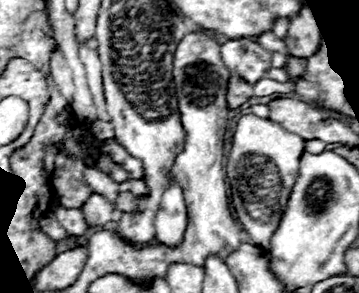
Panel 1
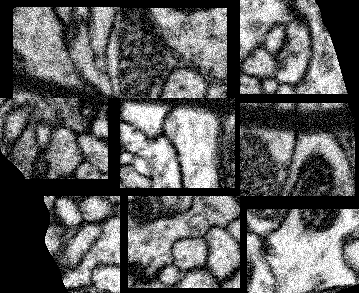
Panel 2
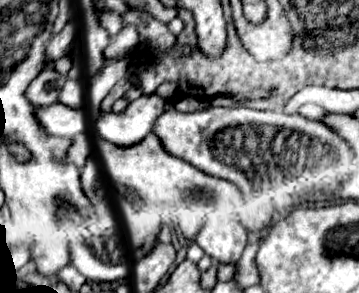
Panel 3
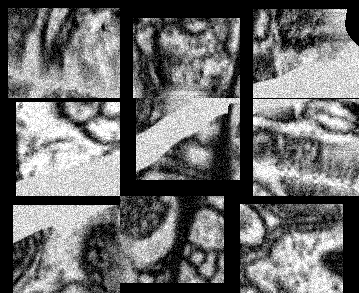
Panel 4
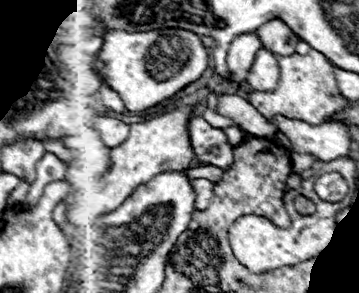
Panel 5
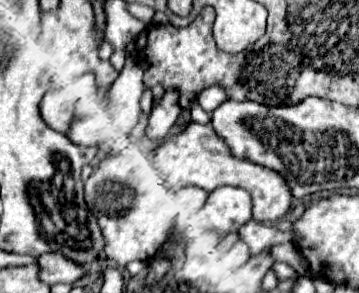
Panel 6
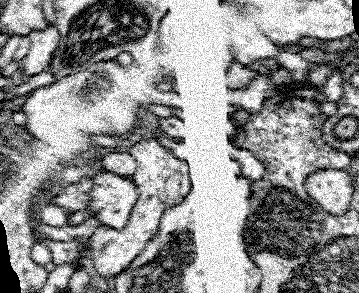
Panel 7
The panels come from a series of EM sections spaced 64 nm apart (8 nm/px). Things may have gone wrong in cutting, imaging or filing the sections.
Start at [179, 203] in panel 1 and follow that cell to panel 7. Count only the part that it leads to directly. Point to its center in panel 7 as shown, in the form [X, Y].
[175, 128]

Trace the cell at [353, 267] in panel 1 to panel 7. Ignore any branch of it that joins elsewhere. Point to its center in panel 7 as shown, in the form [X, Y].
[43, 45]

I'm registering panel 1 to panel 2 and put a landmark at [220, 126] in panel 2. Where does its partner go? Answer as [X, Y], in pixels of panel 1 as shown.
[224, 160]

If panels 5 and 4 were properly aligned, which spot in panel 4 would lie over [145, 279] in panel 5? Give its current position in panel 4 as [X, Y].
[312, 134]

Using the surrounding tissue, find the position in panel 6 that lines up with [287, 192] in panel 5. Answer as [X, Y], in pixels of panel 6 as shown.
[176, 20]

